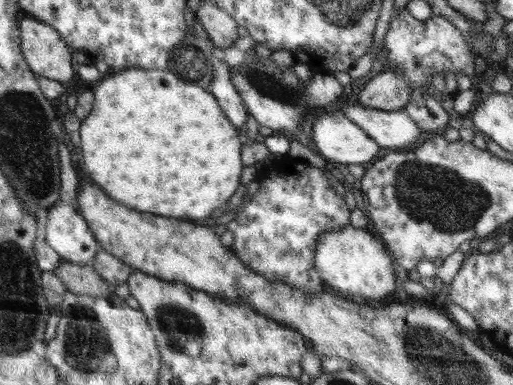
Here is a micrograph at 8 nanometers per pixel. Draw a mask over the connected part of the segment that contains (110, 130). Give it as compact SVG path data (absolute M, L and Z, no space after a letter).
M186 32L185 38L169 50L167 68L170 71L133 67L122 69L117 75L105 79L102 77L101 83L97 82L92 90L95 97L93 111L87 119L79 122L85 171L111 199L129 205L131 209L151 211L165 217L181 215L181 219L203 220L240 187L244 138L239 135L238 128L229 123L215 97L184 78L186 67L181 54L195 44L195 35Z

